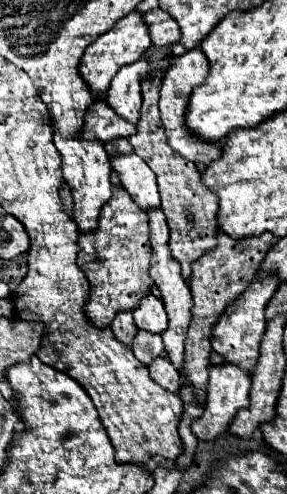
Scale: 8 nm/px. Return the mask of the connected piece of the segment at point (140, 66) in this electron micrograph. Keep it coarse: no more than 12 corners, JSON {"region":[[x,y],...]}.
{"region":[[159,50],[125,64],[107,90],[107,104],[137,122],[141,82],[171,62]]}

